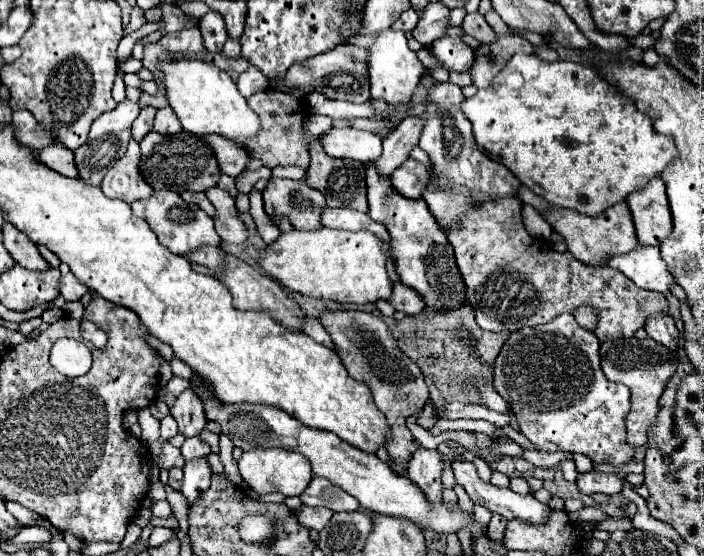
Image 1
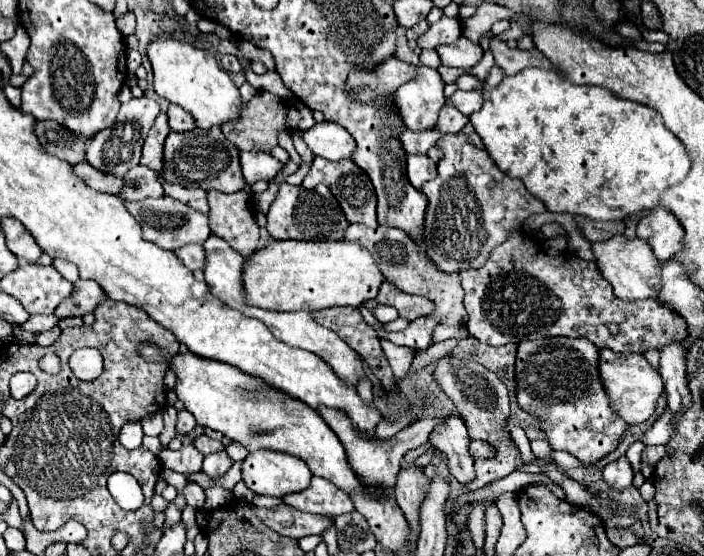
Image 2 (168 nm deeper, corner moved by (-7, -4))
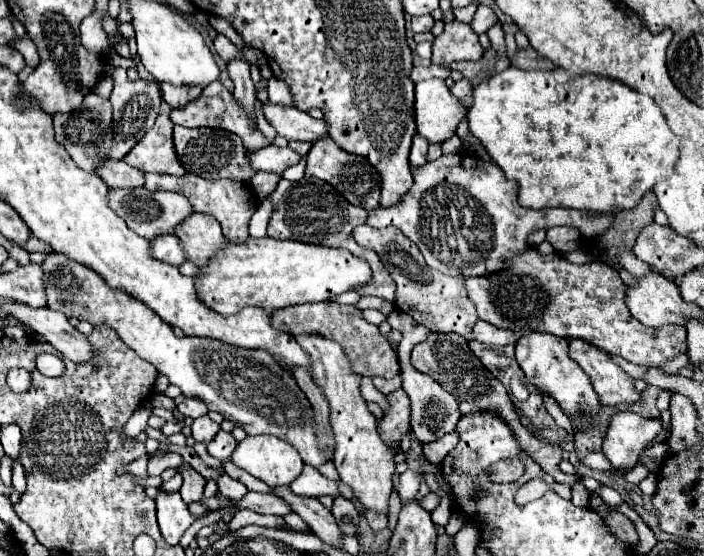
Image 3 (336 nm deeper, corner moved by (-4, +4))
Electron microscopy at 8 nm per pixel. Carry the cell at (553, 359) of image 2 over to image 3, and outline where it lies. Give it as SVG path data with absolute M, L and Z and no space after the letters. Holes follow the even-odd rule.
M532 332L516 342L516 360L526 374L526 380L534 384L540 392L548 392L566 414L576 414L578 410L594 414L602 406L586 372L574 360L570 360L566 338Z

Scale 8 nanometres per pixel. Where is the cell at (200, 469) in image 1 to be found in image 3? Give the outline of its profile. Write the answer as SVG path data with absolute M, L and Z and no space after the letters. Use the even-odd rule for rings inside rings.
M220 430L220 432L214 436L214 440L208 444L208 454L214 456L214 458L218 458L220 462L226 462L226 460L230 460L230 454L232 454L234 446L236 446L234 436L232 436L230 432Z

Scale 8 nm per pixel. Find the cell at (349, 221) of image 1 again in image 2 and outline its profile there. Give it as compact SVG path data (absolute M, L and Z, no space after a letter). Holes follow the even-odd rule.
M349 224L345 230L345 240L361 240L365 248L373 254L377 260L381 272L385 272L385 278L399 288L405 294L419 294L429 300L433 300L435 310L431 316L437 316L443 324L465 324L465 308L463 308L463 288L459 282L457 274L443 274L433 266L433 262L413 244L413 240L401 232L399 228L389 228L389 226L379 226L379 228L369 228L365 224Z

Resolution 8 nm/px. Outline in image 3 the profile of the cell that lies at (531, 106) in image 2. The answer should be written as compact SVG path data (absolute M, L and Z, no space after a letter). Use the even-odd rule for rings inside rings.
M510 66L504 72L490 76L486 82L474 88L474 104L468 112L468 124L470 124L470 134L480 140L480 144L486 148L492 160L506 172L510 180L518 182L520 204L532 210L560 206L560 208L574 208L582 212L616 212L616 210L634 208L634 204L638 204L638 200L646 194L646 190L652 190L658 180L666 178L666 174L674 170L674 164L678 160L678 140L670 132L658 104L648 94L636 92L634 88L628 88L624 82L618 82L612 78L594 76L594 74L574 76L562 68L554 68L550 72L536 72L536 70L520 70L516 66Z

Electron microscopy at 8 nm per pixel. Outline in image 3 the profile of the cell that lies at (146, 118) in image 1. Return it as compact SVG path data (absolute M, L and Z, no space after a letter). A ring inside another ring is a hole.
M162 112L156 118L154 128L146 132L146 136L124 156L124 162L132 164L142 172L160 172L160 174L174 174L184 176L186 170L182 168L172 140L172 128L168 114Z

